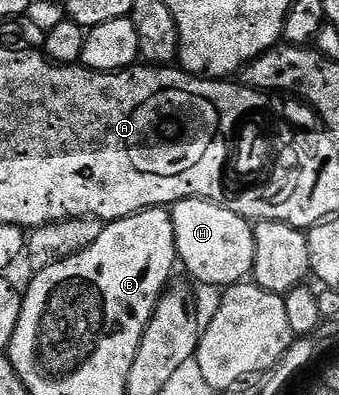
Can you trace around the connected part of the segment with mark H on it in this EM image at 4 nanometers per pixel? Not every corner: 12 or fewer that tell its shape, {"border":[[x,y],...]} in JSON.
{"border":[[206,198],[175,202],[178,262],[195,283],[251,277],[247,219]]}

